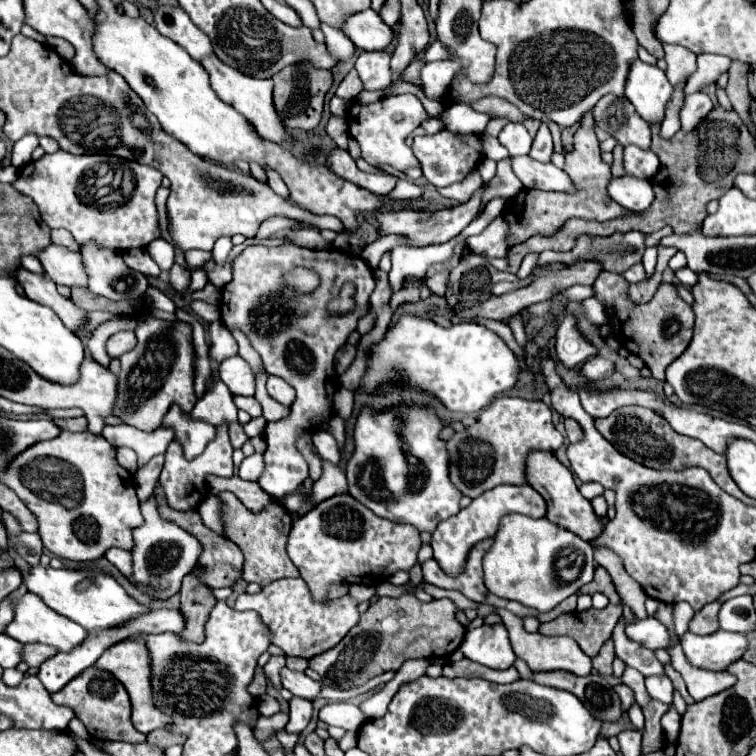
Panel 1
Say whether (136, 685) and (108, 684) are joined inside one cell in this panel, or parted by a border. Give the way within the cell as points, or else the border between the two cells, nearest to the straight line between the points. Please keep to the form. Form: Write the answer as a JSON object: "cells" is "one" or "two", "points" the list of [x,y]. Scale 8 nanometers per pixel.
{"cells":"two","points":[[94,666],[111,671],[113,676],[118,678],[121,684],[125,686],[132,704],[131,722],[139,732],[146,735]]}

